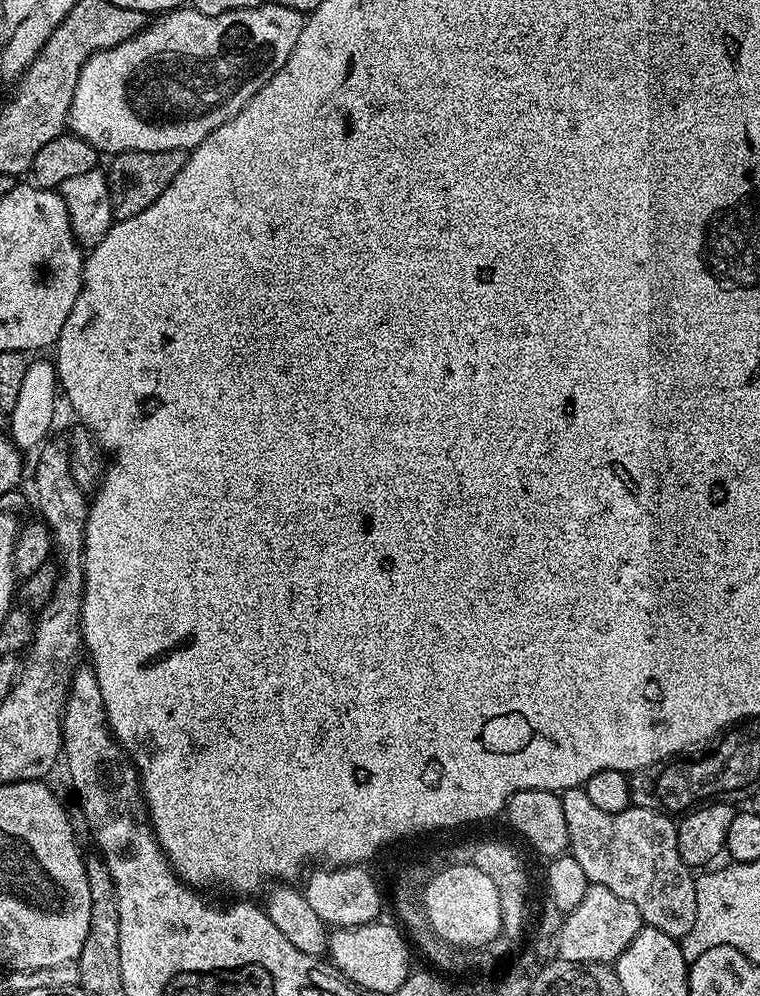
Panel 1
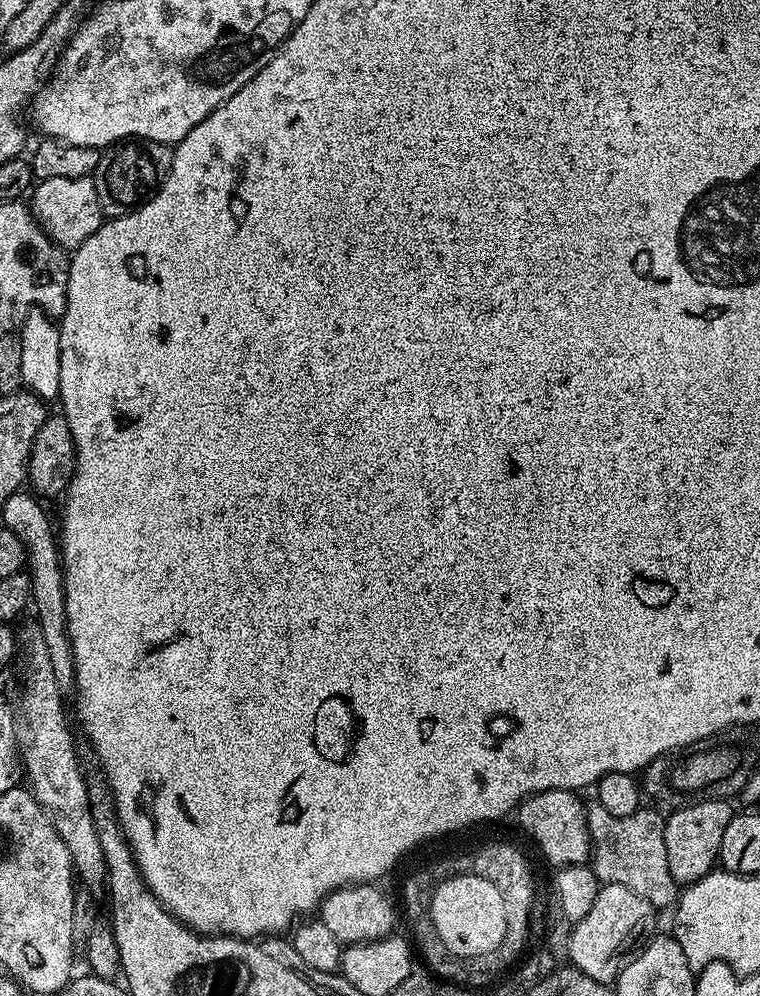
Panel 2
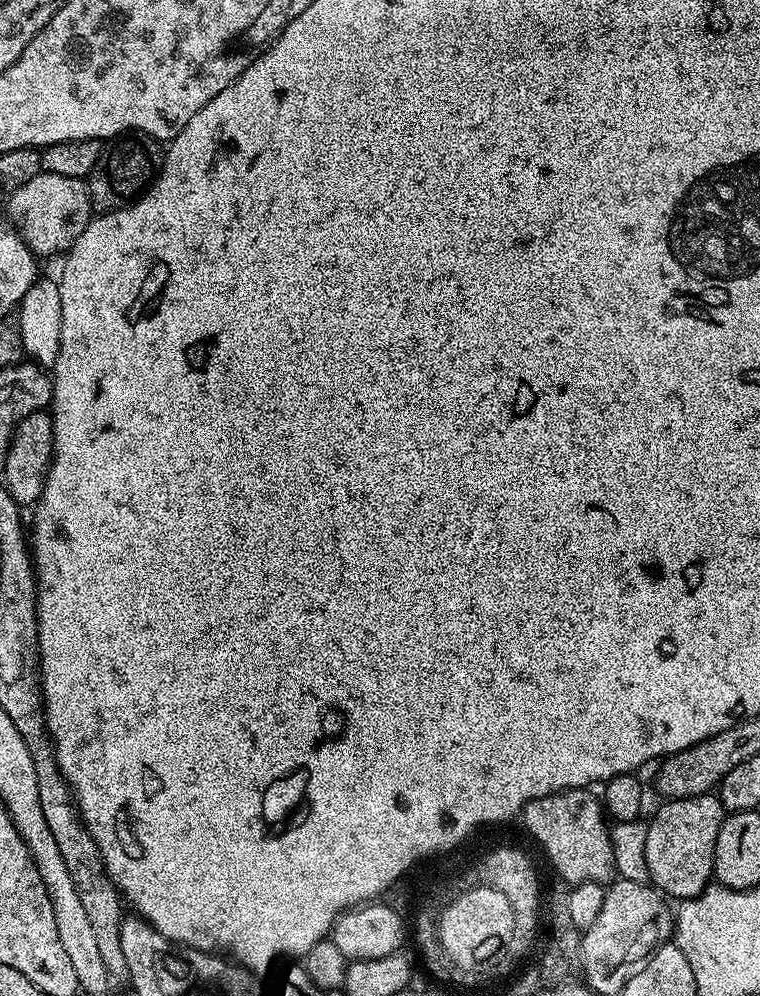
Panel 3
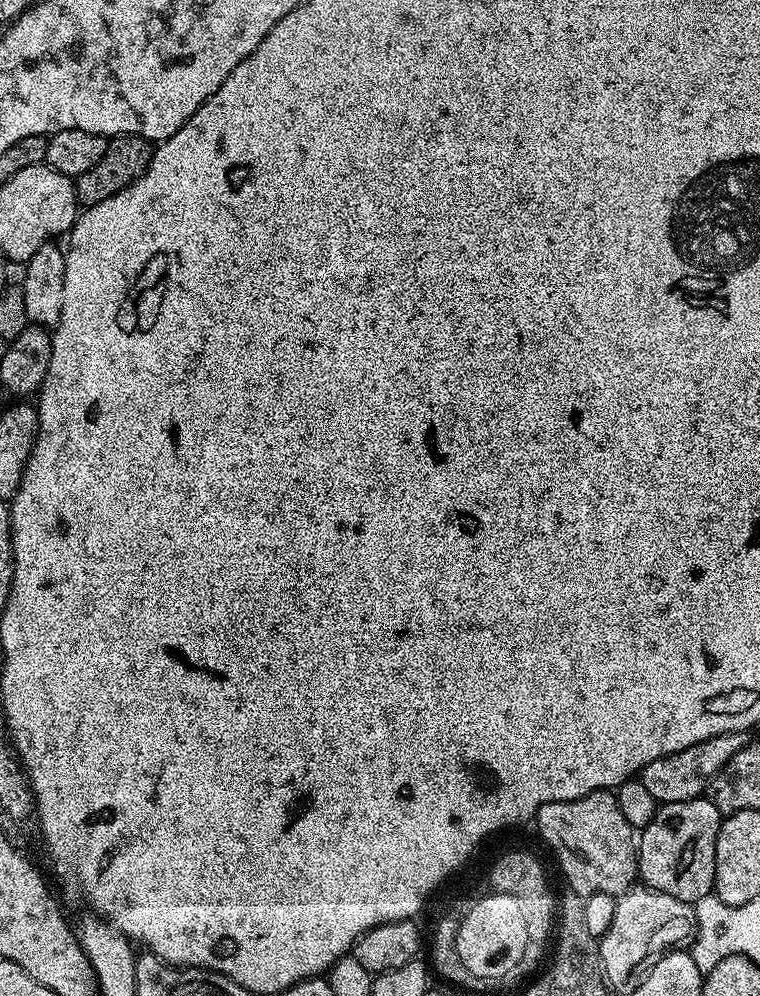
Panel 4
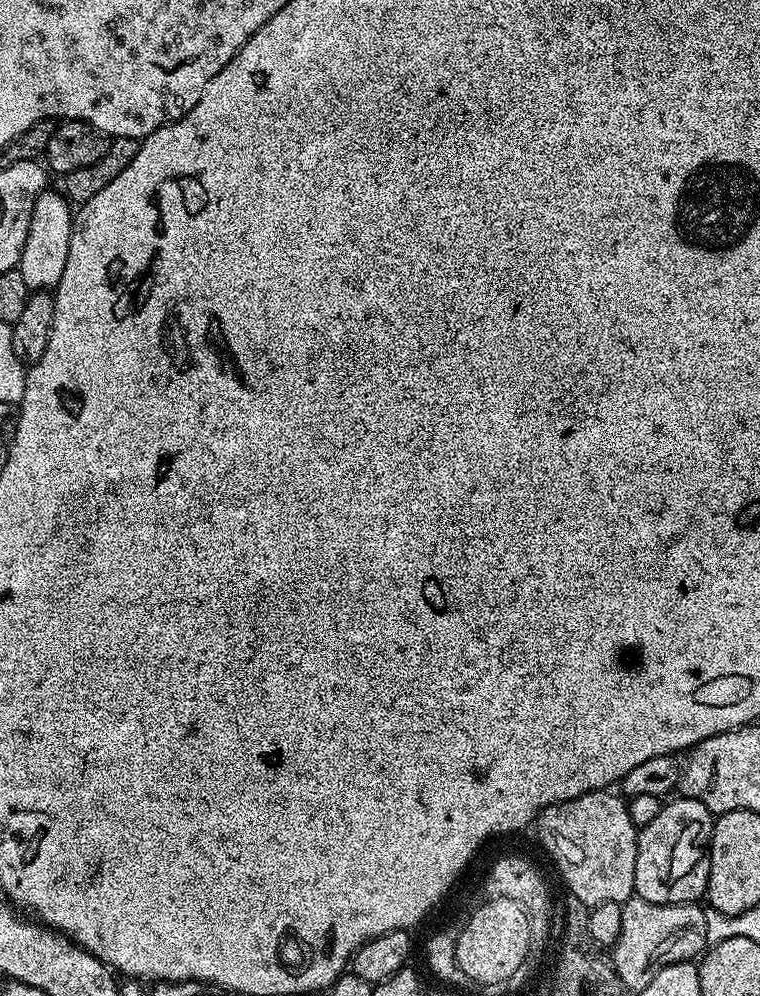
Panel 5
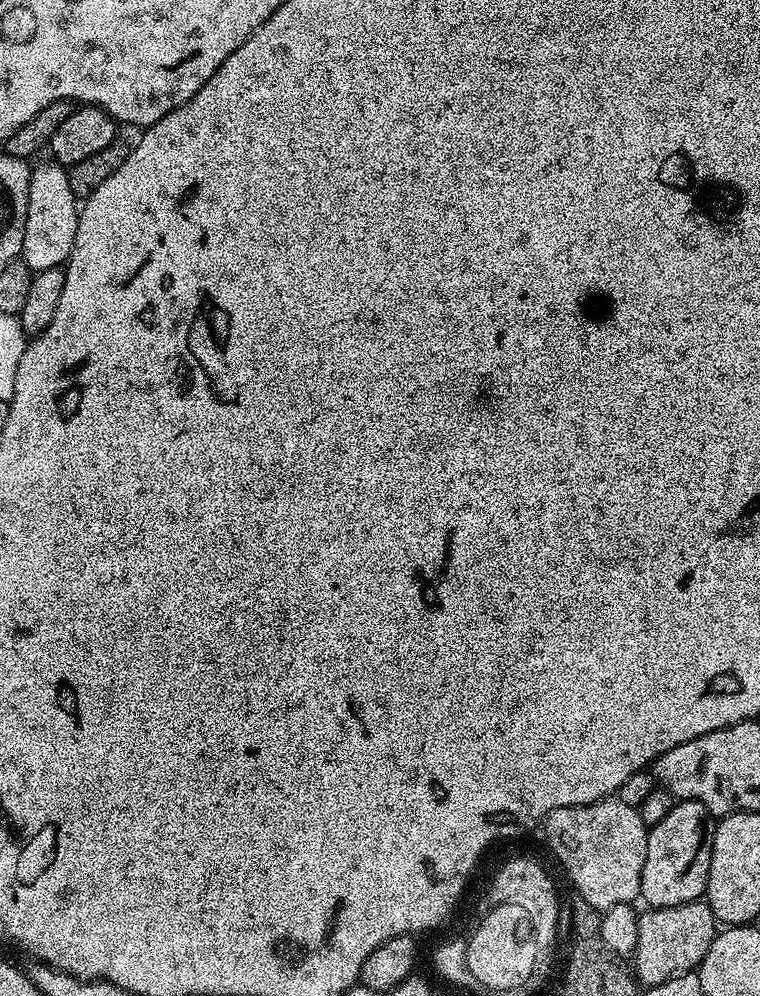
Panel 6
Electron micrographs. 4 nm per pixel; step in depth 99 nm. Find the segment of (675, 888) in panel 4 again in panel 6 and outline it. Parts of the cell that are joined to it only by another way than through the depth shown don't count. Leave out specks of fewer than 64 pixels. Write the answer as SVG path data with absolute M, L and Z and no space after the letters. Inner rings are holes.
M681 800L673 803L670 814L648 830L646 862L642 866L640 896L648 908L682 906L701 899L708 890L713 816L702 802Z

